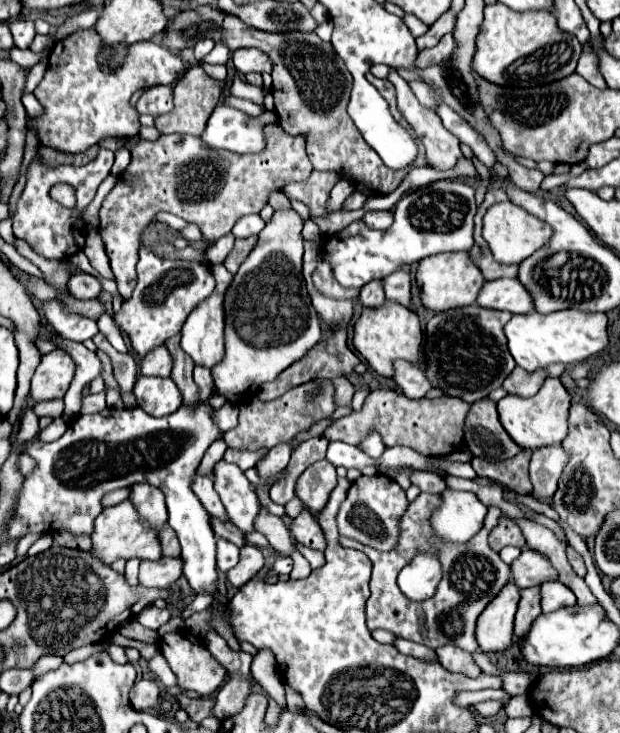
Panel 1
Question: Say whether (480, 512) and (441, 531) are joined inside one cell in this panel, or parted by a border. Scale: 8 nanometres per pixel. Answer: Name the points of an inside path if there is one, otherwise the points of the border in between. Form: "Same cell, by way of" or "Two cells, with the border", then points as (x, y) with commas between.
Same cell, by way of (460, 520)

